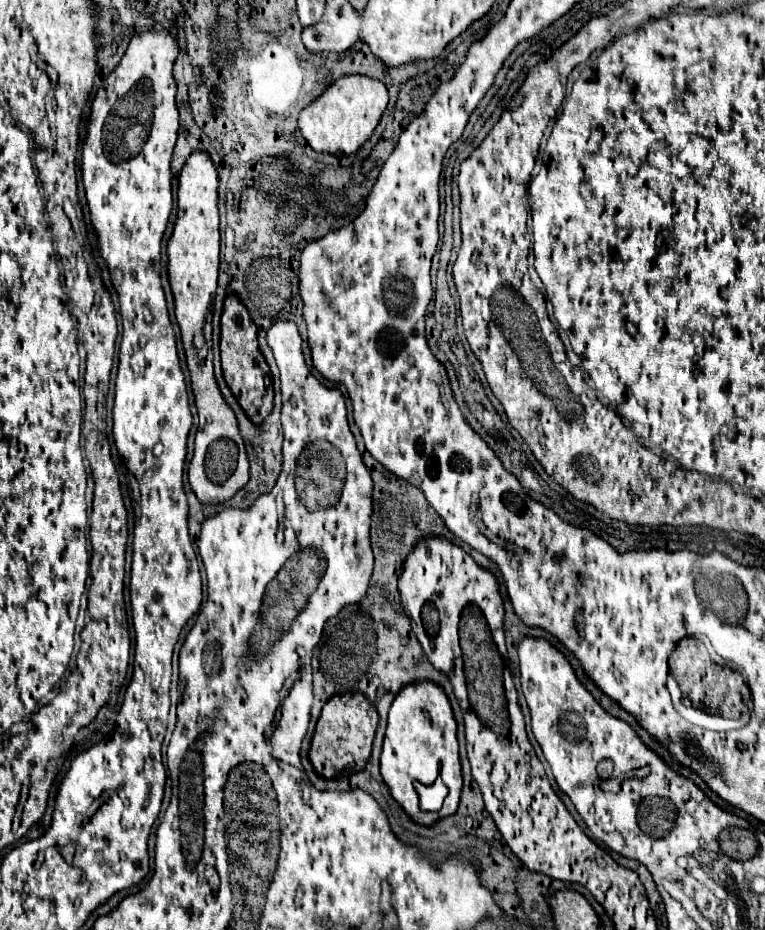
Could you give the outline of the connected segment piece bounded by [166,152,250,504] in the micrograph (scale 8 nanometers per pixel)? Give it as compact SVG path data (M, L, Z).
M194 152L180 172L176 222L166 244L166 254L176 322L180 326L186 364L190 370L190 384L200 420L198 434L194 438L194 456L188 466L188 482L202 504L220 504L230 500L240 488L246 486L250 468L236 416L222 398L212 370L212 322L208 320L208 312L218 282L218 250L218 174L206 152Z

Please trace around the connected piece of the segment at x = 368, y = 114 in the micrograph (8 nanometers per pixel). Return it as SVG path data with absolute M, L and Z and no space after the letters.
M348 74L338 78L322 92L322 96L318 96L300 112L298 128L304 140L312 146L312 150L334 156L348 156L354 154L372 136L374 128L382 118L382 112L386 110L386 104L388 90L384 82L360 74Z

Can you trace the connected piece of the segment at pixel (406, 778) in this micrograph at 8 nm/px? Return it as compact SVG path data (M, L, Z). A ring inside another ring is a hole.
M430 682L410 684L402 688L400 694L394 698L388 714L388 728L386 728L382 756L380 756L380 774L392 798L404 808L404 812L412 818L412 822L422 826L432 826L438 820L456 812L460 802L460 790L462 790L456 720L452 716L450 702L440 686ZM438 774L442 774L444 782L450 788L450 794L446 796L446 802L440 812L422 812L418 808L414 782L422 782L430 786L434 784Z

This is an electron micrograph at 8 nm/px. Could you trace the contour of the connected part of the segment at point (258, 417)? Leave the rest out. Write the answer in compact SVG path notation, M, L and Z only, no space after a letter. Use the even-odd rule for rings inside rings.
M234 294L226 296L220 318L220 360L224 380L232 394L236 396L236 400L240 402L244 414L248 416L248 420L252 420L252 424L262 424L264 418L272 412L274 400L274 392L270 388L270 368L258 350L256 326L250 320L246 306Z

